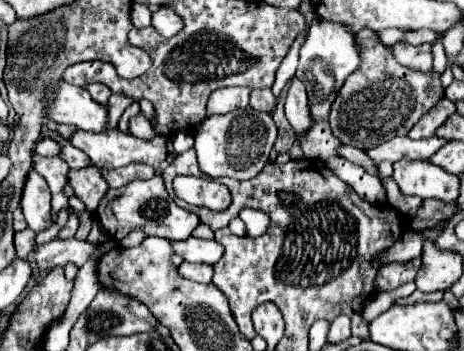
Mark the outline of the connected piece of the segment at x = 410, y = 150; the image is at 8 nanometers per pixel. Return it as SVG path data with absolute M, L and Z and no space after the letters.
M396 136L392 138L392 142L384 142L376 148L368 148L364 150L368 154L368 158L374 164L380 164L382 160L390 160L390 162L398 162L398 160L428 160L440 146L444 146L446 142L438 136L432 136L428 140L412 140L408 136Z

